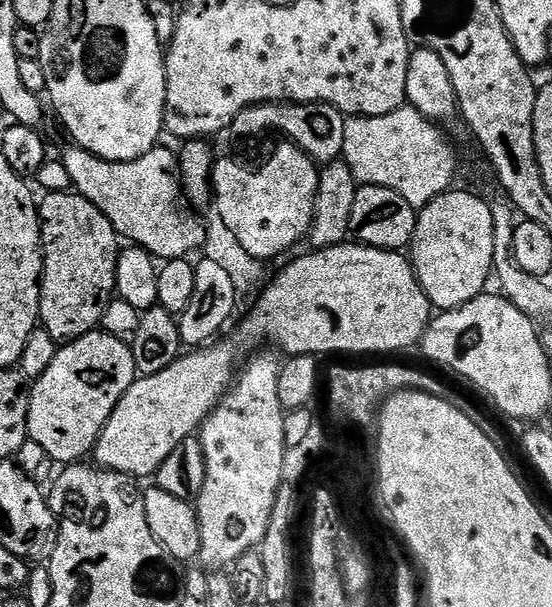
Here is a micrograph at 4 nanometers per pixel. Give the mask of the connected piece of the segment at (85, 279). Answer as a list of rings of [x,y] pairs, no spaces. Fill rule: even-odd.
[[[75,191],[67,192],[49,192],[44,196],[38,204],[40,213],[40,242],[44,254],[44,275],[40,277],[40,319],[39,323],[45,328],[51,336],[58,342],[71,342],[78,339],[79,336],[85,336],[87,332],[93,331],[99,325],[100,314],[102,311],[102,299],[100,300],[100,291],[103,290],[104,284],[108,290],[116,287],[116,261],[118,259],[118,251],[116,252],[116,243],[118,237],[111,226],[103,226],[104,228],[96,228],[96,223],[101,223],[102,217],[100,212],[88,201],[85,196],[77,194]]]

